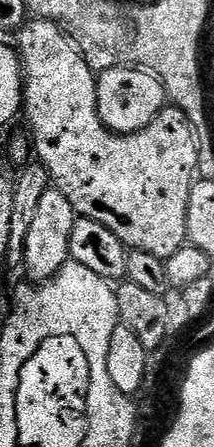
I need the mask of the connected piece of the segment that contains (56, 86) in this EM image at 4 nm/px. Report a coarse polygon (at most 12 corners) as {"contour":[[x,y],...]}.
{"contour":[[17,32],[37,162],[81,218],[165,260],[198,136],[167,105],[117,135],[66,32]]}

